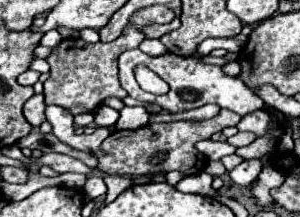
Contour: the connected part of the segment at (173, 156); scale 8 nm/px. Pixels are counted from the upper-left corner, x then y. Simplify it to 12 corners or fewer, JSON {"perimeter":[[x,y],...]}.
{"perimeter":[[240,116],[154,122],[110,134],[98,172],[184,176],[206,168],[196,142]]}

